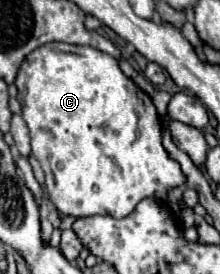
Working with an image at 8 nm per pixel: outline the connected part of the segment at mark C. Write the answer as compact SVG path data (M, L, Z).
M48 43L34 49L20 65L16 75L22 117L30 129L32 155L46 173L46 191L62 215L126 217L138 201L156 197L168 201L168 189L184 185L180 165L162 147L162 129L152 99L128 79L118 61L94 47L68 43Z

